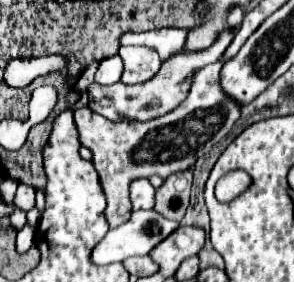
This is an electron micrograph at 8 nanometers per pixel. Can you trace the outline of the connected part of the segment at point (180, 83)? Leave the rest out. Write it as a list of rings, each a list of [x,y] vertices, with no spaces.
[[[230,28],[224,30],[224,34],[220,34],[220,38],[208,48],[208,50],[202,50],[200,54],[184,54],[184,56],[172,56],[168,58],[160,72],[156,74],[156,78],[140,84],[140,86],[124,86],[122,82],[116,82],[112,86],[102,86],[102,84],[96,84],[92,82],[88,86],[88,106],[112,120],[112,122],[120,122],[120,120],[152,120],[152,118],[158,118],[160,114],[166,114],[168,110],[174,110],[180,102],[184,102],[186,94],[188,94],[188,74],[192,74],[192,70],[200,68],[200,66],[206,66],[208,62],[216,62],[222,58],[224,50],[228,48],[228,44],[232,42],[234,38],[234,32]]]

